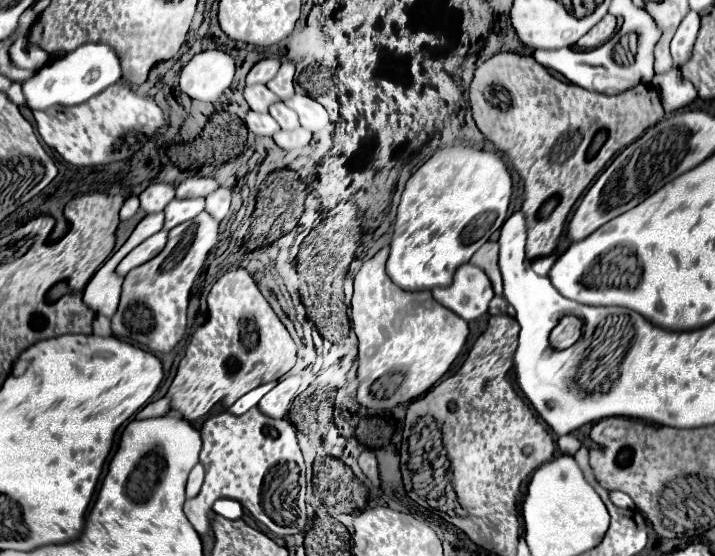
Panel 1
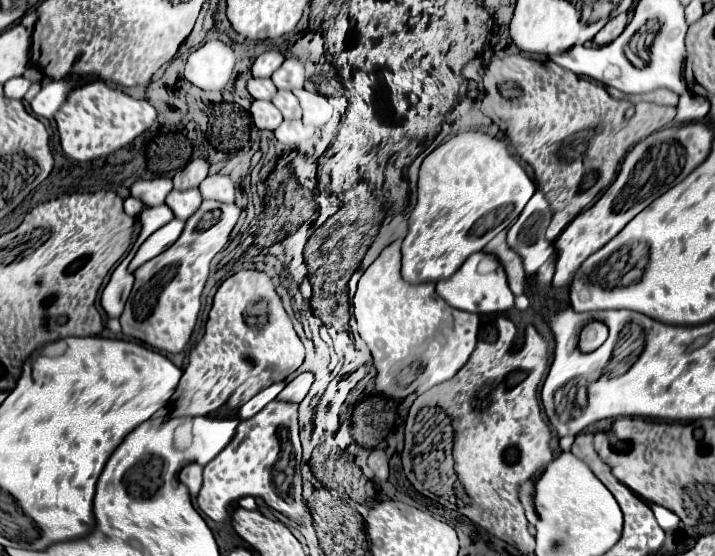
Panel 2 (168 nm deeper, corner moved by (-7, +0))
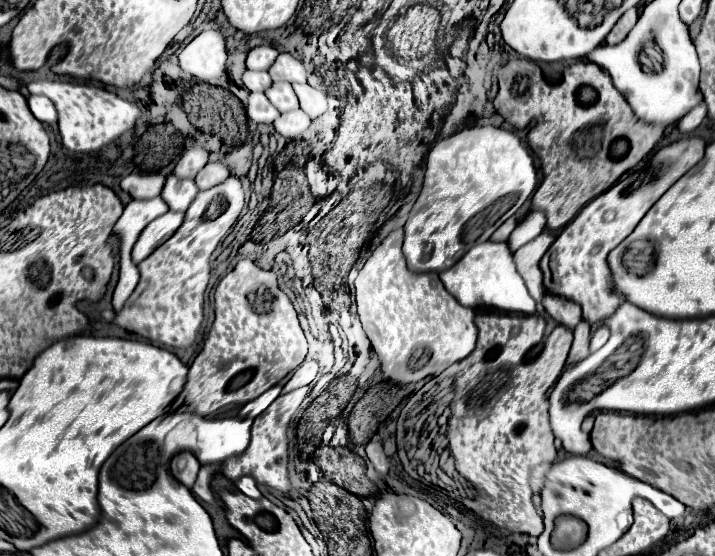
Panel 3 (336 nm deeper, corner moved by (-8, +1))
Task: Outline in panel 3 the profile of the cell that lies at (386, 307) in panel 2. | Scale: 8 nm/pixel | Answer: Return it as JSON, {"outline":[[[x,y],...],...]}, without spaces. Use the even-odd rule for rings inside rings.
{"outline":[[[394,230],[374,248],[356,278],[356,306],[362,328],[380,356],[384,378],[398,384],[412,384],[436,376],[472,354],[478,328],[474,322],[476,311],[460,306],[446,292],[438,274],[414,274],[402,266],[406,264],[400,250],[402,238],[404,232]]]}

